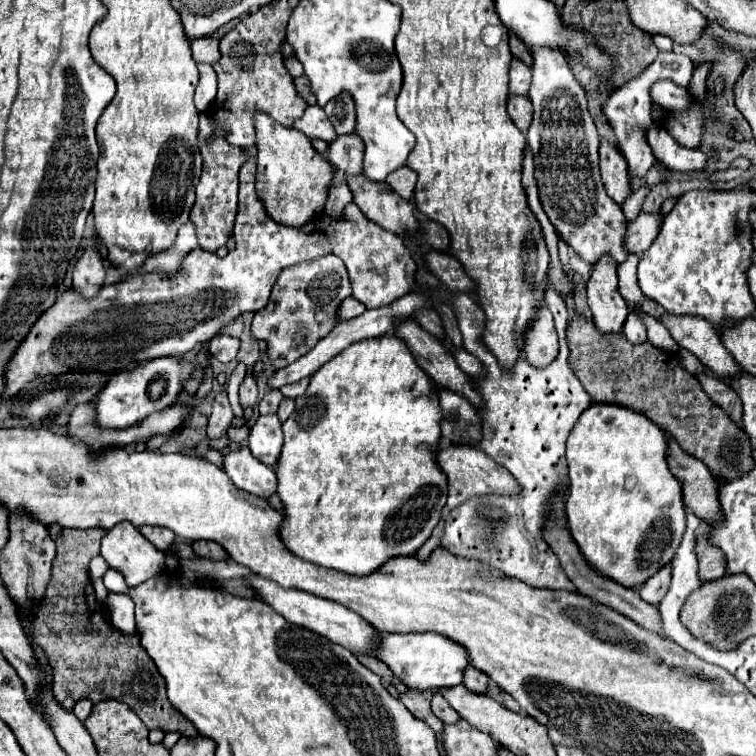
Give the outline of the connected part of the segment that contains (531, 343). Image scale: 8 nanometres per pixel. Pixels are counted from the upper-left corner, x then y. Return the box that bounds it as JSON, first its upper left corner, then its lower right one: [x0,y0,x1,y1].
[525,307,557,367]

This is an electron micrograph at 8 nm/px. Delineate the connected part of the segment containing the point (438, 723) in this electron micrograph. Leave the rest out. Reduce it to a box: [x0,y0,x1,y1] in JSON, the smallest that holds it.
[399,689,445,755]

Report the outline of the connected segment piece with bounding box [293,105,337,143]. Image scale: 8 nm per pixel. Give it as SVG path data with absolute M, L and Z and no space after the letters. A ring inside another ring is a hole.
M313 105L313 107L307 107L303 117L297 119L293 123L293 127L301 133L305 133L309 139L323 139L327 143L331 143L337 133L333 131L333 125L329 123L325 111L319 107L319 105Z

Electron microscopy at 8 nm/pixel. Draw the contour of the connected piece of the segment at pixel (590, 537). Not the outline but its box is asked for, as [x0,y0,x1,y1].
[567,403,685,589]

